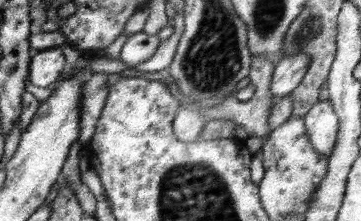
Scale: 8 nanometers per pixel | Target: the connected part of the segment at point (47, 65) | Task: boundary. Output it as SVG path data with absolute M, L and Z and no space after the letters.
M61 47L45 50L33 57L30 80L35 86L49 88L61 80L65 68L67 68L67 58Z

